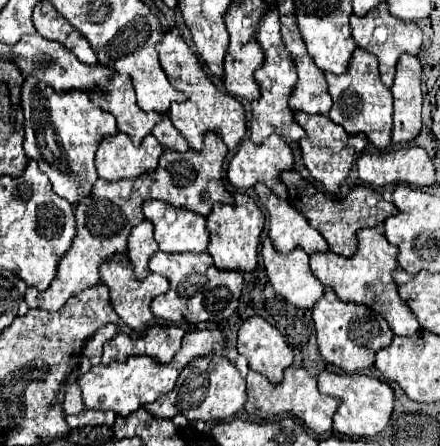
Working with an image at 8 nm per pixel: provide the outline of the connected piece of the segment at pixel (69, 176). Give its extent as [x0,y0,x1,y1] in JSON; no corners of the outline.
[21,85,117,205]

